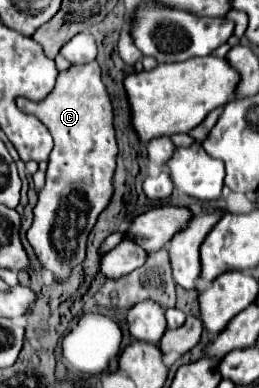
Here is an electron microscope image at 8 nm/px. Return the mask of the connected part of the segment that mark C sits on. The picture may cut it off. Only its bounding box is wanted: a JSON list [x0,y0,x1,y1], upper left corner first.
[17,62,117,278]

